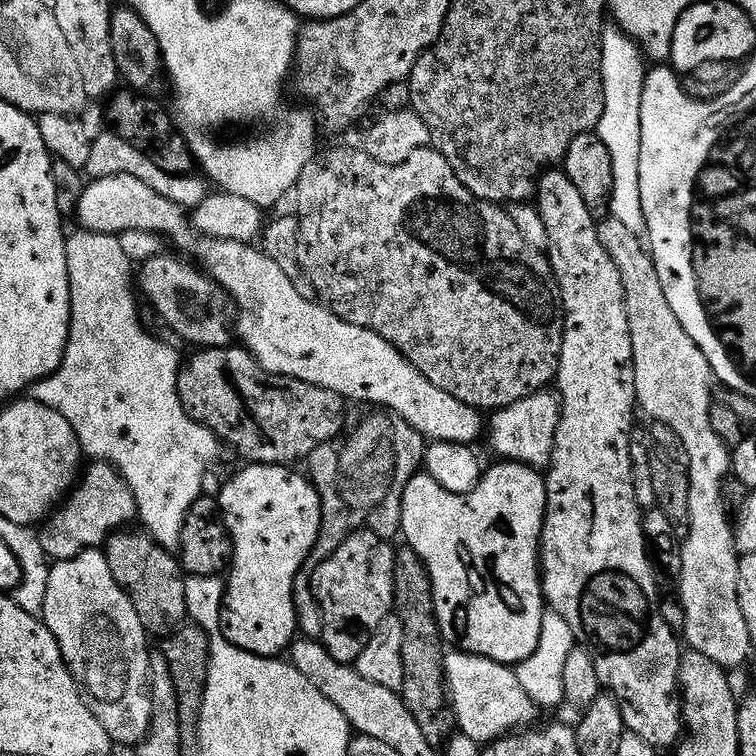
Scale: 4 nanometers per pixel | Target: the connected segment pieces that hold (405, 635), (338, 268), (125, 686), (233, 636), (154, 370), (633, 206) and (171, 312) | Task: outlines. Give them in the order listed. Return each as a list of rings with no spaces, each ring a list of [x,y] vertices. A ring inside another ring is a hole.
[[[405,544],[399,545],[394,550],[394,554],[393,613],[402,622],[402,686],[399,695],[406,708],[410,710],[410,714],[414,716],[428,744],[438,748],[447,741],[454,721],[451,711],[439,710],[446,702],[444,648],[437,628],[436,616],[433,614],[432,587],[428,572],[412,547]]]
[[[425,146],[414,150],[406,159],[395,164],[379,163],[359,147],[336,148],[321,156],[319,153],[313,155],[300,171],[300,177],[294,185],[295,192],[294,215],[300,227],[296,247],[298,262],[311,280],[319,303],[330,309],[335,316],[341,316],[354,326],[374,330],[399,350],[432,385],[481,410],[495,410],[520,401],[530,393],[541,391],[555,379],[563,340],[563,313],[552,265],[536,248],[525,242],[522,234],[518,234],[518,226],[514,226],[511,215],[501,205],[475,199],[453,174],[449,161],[435,147]]]
[[[88,548],[49,567],[42,619],[54,634],[90,714],[102,722],[109,740],[117,745],[139,745],[152,721],[152,698],[148,695],[150,637],[138,622],[130,598],[114,582],[103,551]]]
[[[251,462],[243,465],[218,491],[218,503],[220,515],[224,517],[224,524],[228,527],[228,535],[232,537],[232,558],[226,569],[226,583],[224,596],[220,610],[220,633],[234,646],[238,646],[247,652],[253,652],[259,656],[279,657],[292,644],[297,635],[296,611],[294,610],[294,598],[292,597],[292,579],[305,567],[308,560],[308,551],[314,546],[316,535],[320,529],[320,499],[316,493],[316,487],[311,479],[303,471],[295,472],[295,467],[286,464],[254,464]]]
[[[87,230],[69,231],[64,241],[66,250],[66,274],[68,275],[69,300],[70,300],[70,326],[68,327],[68,341],[64,346],[62,360],[50,375],[44,376],[41,380],[31,385],[30,396],[48,407],[52,407],[66,418],[67,422],[73,428],[73,433],[77,435],[80,443],[80,451],[85,457],[91,458],[96,462],[111,464],[128,485],[136,499],[136,514],[143,531],[147,532],[153,540],[159,542],[162,547],[169,550],[179,549],[180,531],[182,522],[186,518],[186,510],[196,501],[197,496],[201,495],[204,484],[204,471],[212,464],[212,459],[216,456],[216,447],[218,441],[216,435],[210,431],[205,424],[199,420],[193,420],[185,412],[180,404],[180,399],[176,393],[176,376],[180,372],[182,356],[179,356],[168,344],[163,344],[151,331],[148,331],[140,325],[140,313],[138,311],[137,293],[134,291],[134,264],[128,256],[122,251],[122,242],[119,235],[111,232],[89,232]]]
[[[614,24],[605,25],[600,33],[600,77],[603,86],[603,108],[595,132],[610,152],[611,194],[609,215],[639,235],[645,229],[638,193],[638,154],[641,152],[641,86],[646,62],[642,50],[632,37]]]
[[[180,254],[164,255],[151,256],[149,260],[139,265],[139,295],[143,299],[145,296],[144,300],[155,309],[157,317],[163,323],[165,320],[172,327],[174,335],[196,344],[192,346],[218,348],[227,345],[229,343],[228,332],[230,336],[230,316],[228,320],[229,305],[226,303],[224,289],[204,275],[191,259]]]

